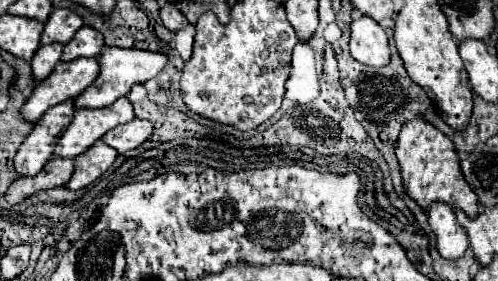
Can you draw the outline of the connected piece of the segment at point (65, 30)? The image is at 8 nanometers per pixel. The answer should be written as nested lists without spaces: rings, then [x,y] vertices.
[[[54,9],[48,21],[44,23],[44,31],[40,35],[40,45],[50,43],[68,43],[74,33],[82,27],[82,19],[70,9]]]

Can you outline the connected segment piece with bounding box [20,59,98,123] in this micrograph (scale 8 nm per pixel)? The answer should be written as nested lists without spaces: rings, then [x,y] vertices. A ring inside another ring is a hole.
[[[76,59],[58,63],[44,81],[40,81],[28,101],[20,107],[20,115],[28,123],[40,121],[46,109],[78,97],[98,75],[96,59]]]

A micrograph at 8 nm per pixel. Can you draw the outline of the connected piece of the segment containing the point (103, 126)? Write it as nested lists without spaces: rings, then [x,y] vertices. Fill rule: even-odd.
[[[126,97],[98,111],[76,111],[70,125],[62,133],[58,145],[54,147],[52,157],[74,159],[88,147],[92,147],[92,143],[96,143],[104,133],[132,119],[134,119],[134,107],[130,107],[130,101],[126,101]]]

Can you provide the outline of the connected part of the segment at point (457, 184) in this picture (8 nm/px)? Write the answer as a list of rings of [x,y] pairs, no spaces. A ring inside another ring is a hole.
[[[414,119],[406,123],[406,127],[402,127],[396,141],[396,157],[402,171],[404,191],[424,211],[428,211],[436,201],[450,205],[454,211],[464,211],[470,219],[474,219],[482,211],[482,205],[478,203],[478,199],[474,199],[474,191],[470,191],[470,187],[466,187],[462,179],[460,161],[452,141],[436,127],[430,127],[430,123],[426,123],[424,119]]]

